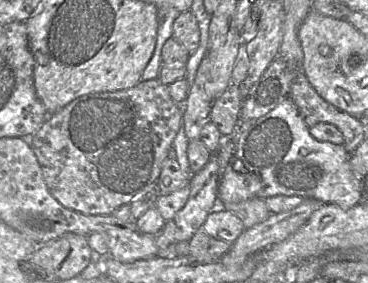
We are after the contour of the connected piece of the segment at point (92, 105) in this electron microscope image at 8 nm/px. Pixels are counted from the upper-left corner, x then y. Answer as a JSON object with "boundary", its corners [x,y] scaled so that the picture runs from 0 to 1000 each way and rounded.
{"boundary":[[[429,276],[380,283],[359,311],[307,322],[247,329],[212,343],[147,403],[133,403],[125,428],[84,484],[84,519],[111,587],[114,615],[136,682],[179,735],[239,760],[304,760],[326,728],[351,721],[370,693],[405,654],[429,636],[440,580],[457,555],[470,495],[495,449],[503,360],[476,360],[457,318],[457,300],[435,290]]]}

